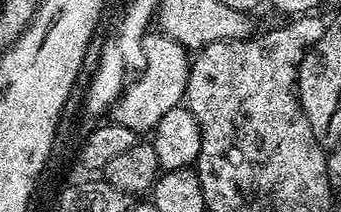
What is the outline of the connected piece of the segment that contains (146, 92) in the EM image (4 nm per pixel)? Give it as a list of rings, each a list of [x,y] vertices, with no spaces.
[[[148,31],[143,40],[144,72],[128,83],[113,105],[114,123],[129,126],[136,134],[150,133],[168,110],[180,107],[187,95],[187,79],[192,57],[188,49],[169,38],[163,31]]]

